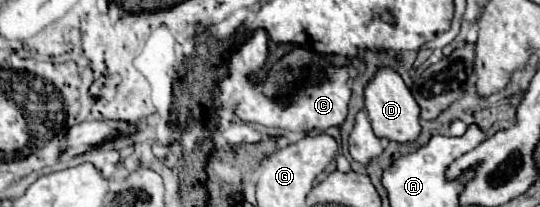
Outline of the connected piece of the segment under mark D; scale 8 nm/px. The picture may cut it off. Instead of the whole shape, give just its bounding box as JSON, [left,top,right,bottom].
[364,66,420,142]

